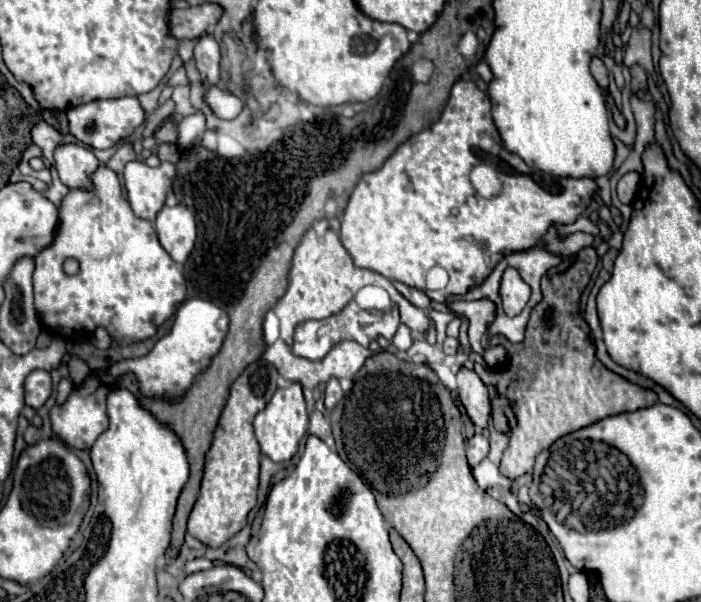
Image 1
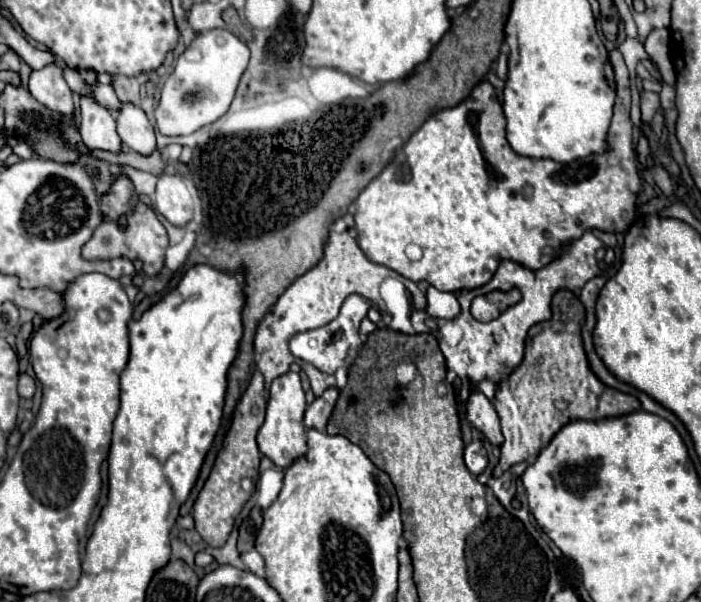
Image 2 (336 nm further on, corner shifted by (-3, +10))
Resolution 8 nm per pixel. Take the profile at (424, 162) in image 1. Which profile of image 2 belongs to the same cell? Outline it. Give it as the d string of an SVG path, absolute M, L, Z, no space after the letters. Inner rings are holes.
M619 49L609 53L609 61L615 69L617 101L605 153L595 153L571 163L517 155L505 139L505 115L489 81L479 83L459 105L431 115L355 201L357 243L365 257L379 265L387 265L411 281L427 281L439 291L463 291L477 289L491 281L503 259L515 261L527 269L541 269L559 257L563 245L569 245L585 231L627 231L635 219L635 201L641 193L641 179L635 165L633 125L629 119L631 93L627 65ZM409 243L423 249L421 261L407 259L405 247Z

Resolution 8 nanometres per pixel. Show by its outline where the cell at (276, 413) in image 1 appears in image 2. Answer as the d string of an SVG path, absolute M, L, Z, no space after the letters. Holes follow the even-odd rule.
M289 371L271 383L265 421L257 433L257 445L259 445L259 451L281 469L287 469L287 465L295 463L299 457L305 457L307 453L307 433L303 425L305 407L307 407L305 393L297 373Z

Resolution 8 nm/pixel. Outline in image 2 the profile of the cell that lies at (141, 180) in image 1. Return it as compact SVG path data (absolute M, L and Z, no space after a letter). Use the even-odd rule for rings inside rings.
M121 103L117 133L121 141L137 153L149 155L155 151L155 127L151 125L145 111L133 103Z

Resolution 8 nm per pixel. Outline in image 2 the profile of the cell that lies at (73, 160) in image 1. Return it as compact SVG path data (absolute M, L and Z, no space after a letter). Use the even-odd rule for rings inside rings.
M57 63L45 65L39 71L31 71L27 87L31 95L51 111L61 111L63 117L73 117L71 89L65 83L63 69Z

